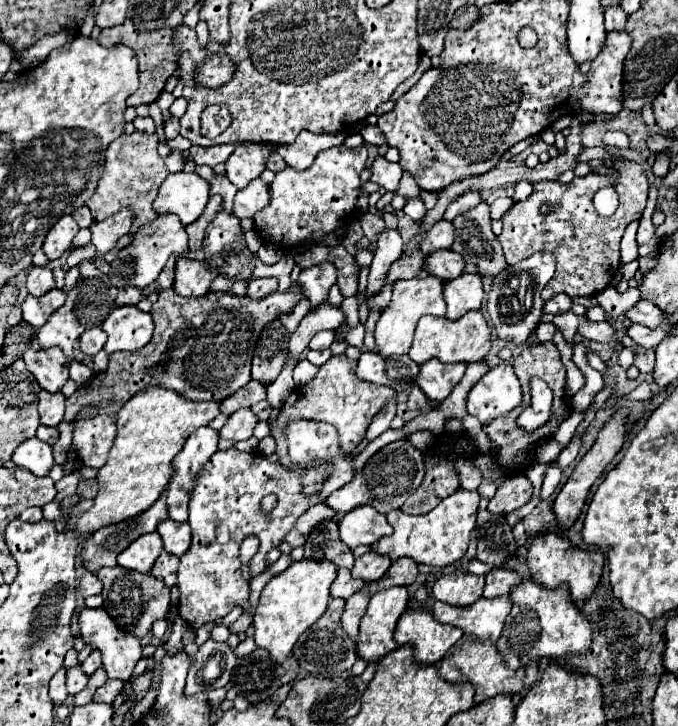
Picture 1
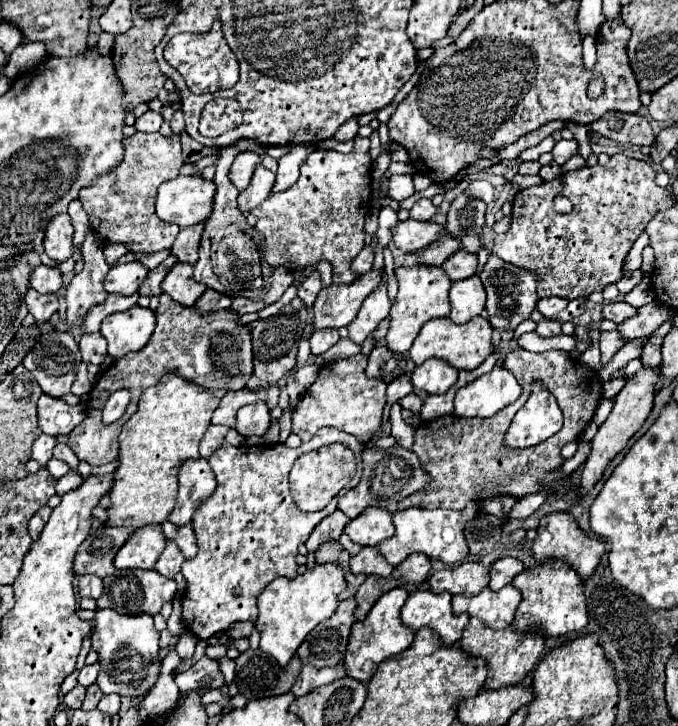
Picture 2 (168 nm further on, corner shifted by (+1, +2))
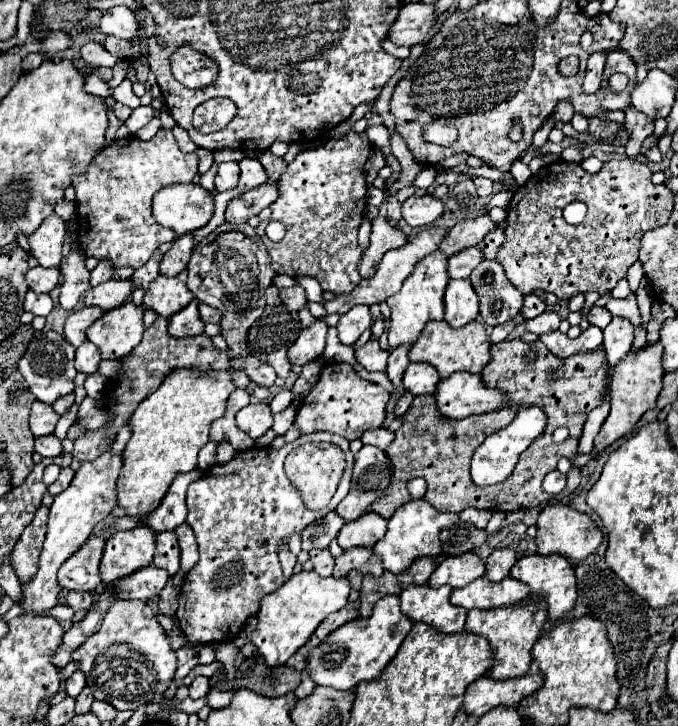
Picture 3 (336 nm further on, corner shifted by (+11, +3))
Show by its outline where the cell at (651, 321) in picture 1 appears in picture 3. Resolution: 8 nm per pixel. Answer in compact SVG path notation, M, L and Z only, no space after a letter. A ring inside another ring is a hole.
M593 306L589 312L587 312L587 320L591 326L597 326L597 328L605 328L609 322L611 322L611 314L607 308L599 308L599 306Z

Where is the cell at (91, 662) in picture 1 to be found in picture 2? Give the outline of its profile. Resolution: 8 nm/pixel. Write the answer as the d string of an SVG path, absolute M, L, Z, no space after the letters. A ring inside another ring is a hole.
M99 661L93 663L93 665L85 665L85 667L79 671L79 679L77 679L77 681L79 681L79 685L89 687L91 683L95 683L97 675L99 675Z

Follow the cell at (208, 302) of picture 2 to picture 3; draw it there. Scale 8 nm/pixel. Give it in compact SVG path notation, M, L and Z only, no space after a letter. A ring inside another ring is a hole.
M193 300L189 304L189 308L183 308L181 312L177 312L175 316L169 318L169 334L171 336L177 336L177 338L183 338L183 336L197 336L203 332L205 324L201 322L199 318L199 312L197 312L197 300Z

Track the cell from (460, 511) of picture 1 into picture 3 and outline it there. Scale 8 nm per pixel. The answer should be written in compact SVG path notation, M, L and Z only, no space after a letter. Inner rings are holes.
M415 478L409 481L407 488L411 494L411 500L407 504L403 504L393 514L393 518L389 520L387 534L381 538L381 542L377 542L373 546L373 552L377 556L381 556L385 570L395 572L395 574L405 572L417 558L423 558L423 556L439 556L441 554L439 532L445 530L445 528L449 528L449 526L453 526L459 520L459 514L443 514L443 512L435 510L424 499L427 484L423 478Z

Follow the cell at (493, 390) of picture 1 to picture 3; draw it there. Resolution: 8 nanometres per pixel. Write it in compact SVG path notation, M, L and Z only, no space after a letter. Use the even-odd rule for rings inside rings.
M455 372L449 378L439 380L435 390L437 410L445 418L465 418L471 414L493 412L505 404L507 396L499 390L491 390L481 384L481 376L469 372Z

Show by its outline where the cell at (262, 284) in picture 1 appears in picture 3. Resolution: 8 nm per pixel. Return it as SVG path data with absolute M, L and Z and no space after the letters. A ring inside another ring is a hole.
M199 304L199 316L201 316L201 320L203 320L205 324L209 324L209 322L219 324L219 322L221 322L221 314L219 314L215 308L207 306L207 304Z

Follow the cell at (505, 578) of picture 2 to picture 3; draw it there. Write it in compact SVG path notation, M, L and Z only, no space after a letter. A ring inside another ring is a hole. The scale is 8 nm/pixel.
M499 548L493 550L491 556L487 558L487 578L493 582L499 582L509 574L513 564L517 562L517 552L513 548Z

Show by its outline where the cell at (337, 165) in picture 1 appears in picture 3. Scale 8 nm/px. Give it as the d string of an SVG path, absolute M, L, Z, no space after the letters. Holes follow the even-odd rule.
M353 128L343 134L341 140L331 138L323 146L305 150L287 166L287 172L279 178L279 198L271 204L271 218L285 224L287 234L281 242L271 242L265 236L267 222L255 228L255 234L267 246L273 260L273 270L287 276L311 276L323 290L333 294L349 294L359 282L357 264L361 260L361 248L357 244L357 230L365 212L365 162L373 146L365 132L357 134Z

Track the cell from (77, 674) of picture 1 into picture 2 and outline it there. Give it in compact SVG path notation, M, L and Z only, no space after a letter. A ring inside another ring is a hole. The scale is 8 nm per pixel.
M75 685L67 695L65 695L65 707L69 709L79 709L81 703L83 703L83 697L85 697L85 687L83 685Z

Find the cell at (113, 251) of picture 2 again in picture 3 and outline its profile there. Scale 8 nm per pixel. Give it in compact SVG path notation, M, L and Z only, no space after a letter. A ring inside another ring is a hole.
M99 260L97 268L91 272L91 286L97 286L97 284L103 284L105 280L109 280L113 276L115 268L109 260Z

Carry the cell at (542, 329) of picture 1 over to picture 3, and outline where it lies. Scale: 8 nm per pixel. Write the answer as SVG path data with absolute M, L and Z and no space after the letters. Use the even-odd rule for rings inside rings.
M545 310L545 314L539 314L537 318L527 320L525 324L527 324L527 330L529 330L529 332L541 336L541 334L547 334L547 332L551 332L551 330L557 330L557 328L559 328L559 322L561 322L561 318L557 316L557 312Z

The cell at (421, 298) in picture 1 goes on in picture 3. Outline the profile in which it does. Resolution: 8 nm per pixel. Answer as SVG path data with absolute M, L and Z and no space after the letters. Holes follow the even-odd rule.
M433 252L415 266L415 272L403 282L401 290L389 296L387 304L391 308L391 326L387 334L389 334L391 348L397 348L407 342L413 344L427 322L443 320L443 292L445 292L447 282L449 282L447 256L443 252Z

